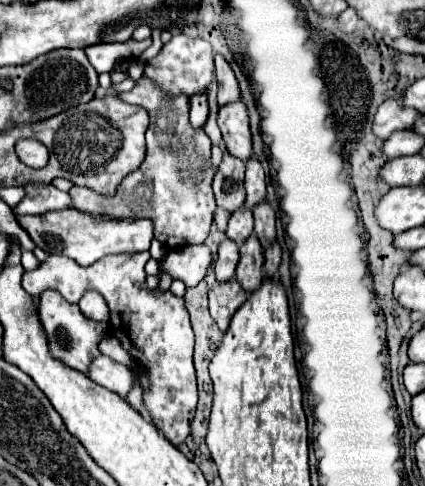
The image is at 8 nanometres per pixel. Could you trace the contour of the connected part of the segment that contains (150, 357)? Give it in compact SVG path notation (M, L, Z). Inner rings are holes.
M150 252L140 256L106 256L92 266L80 266L68 256L50 254L36 270L24 272L22 286L28 294L38 296L52 288L58 290L68 302L76 304L88 290L96 290L108 304L110 320L108 334L118 338L128 354L140 362L148 374L148 388L144 390L142 402L150 412L152 422L164 432L164 436L180 446L190 434L190 422L194 418L198 390L196 374L192 364L194 332L188 320L184 298L170 292L146 288L144 264L150 260Z

